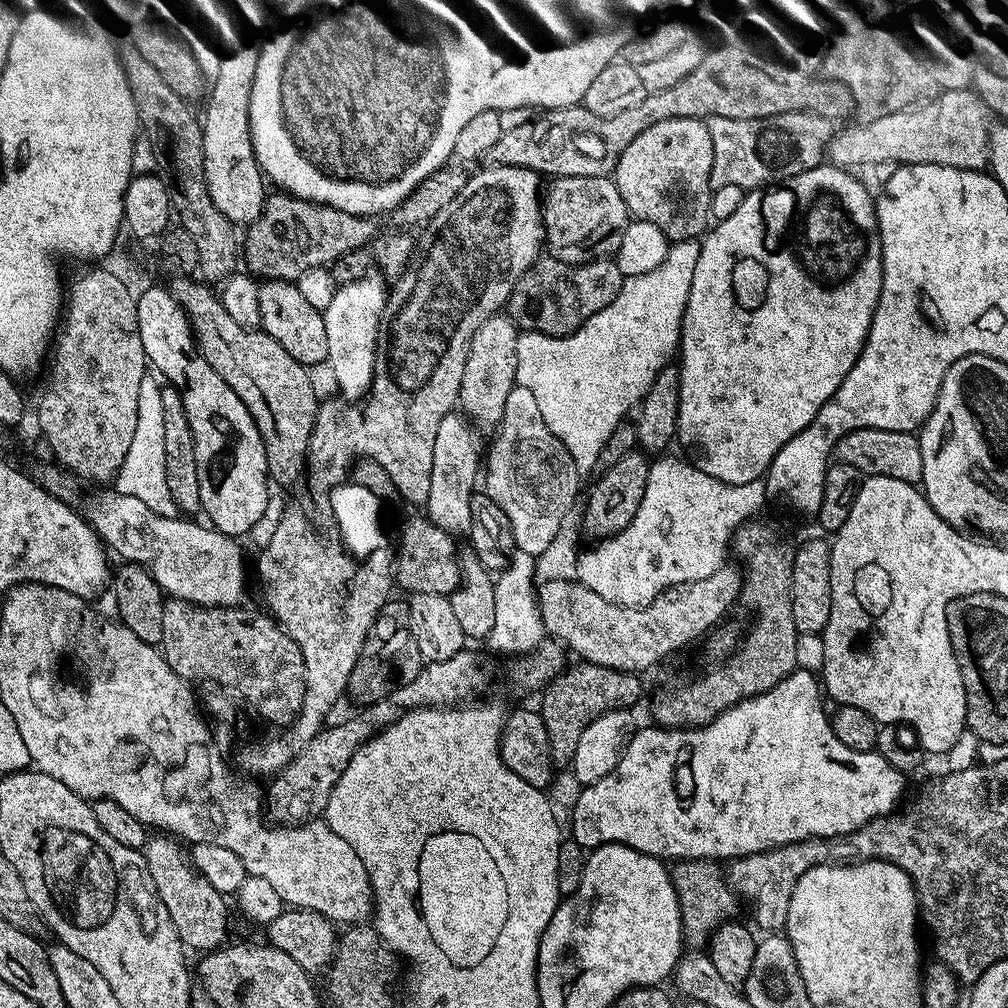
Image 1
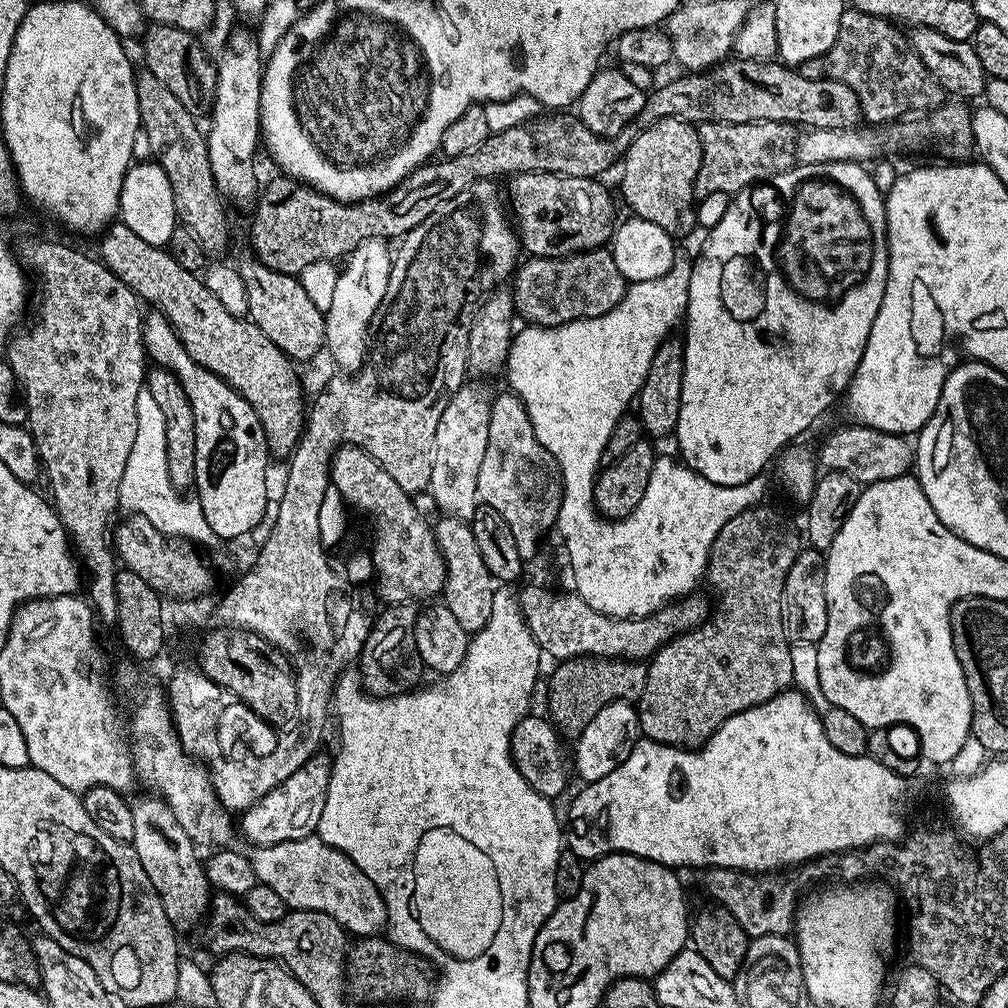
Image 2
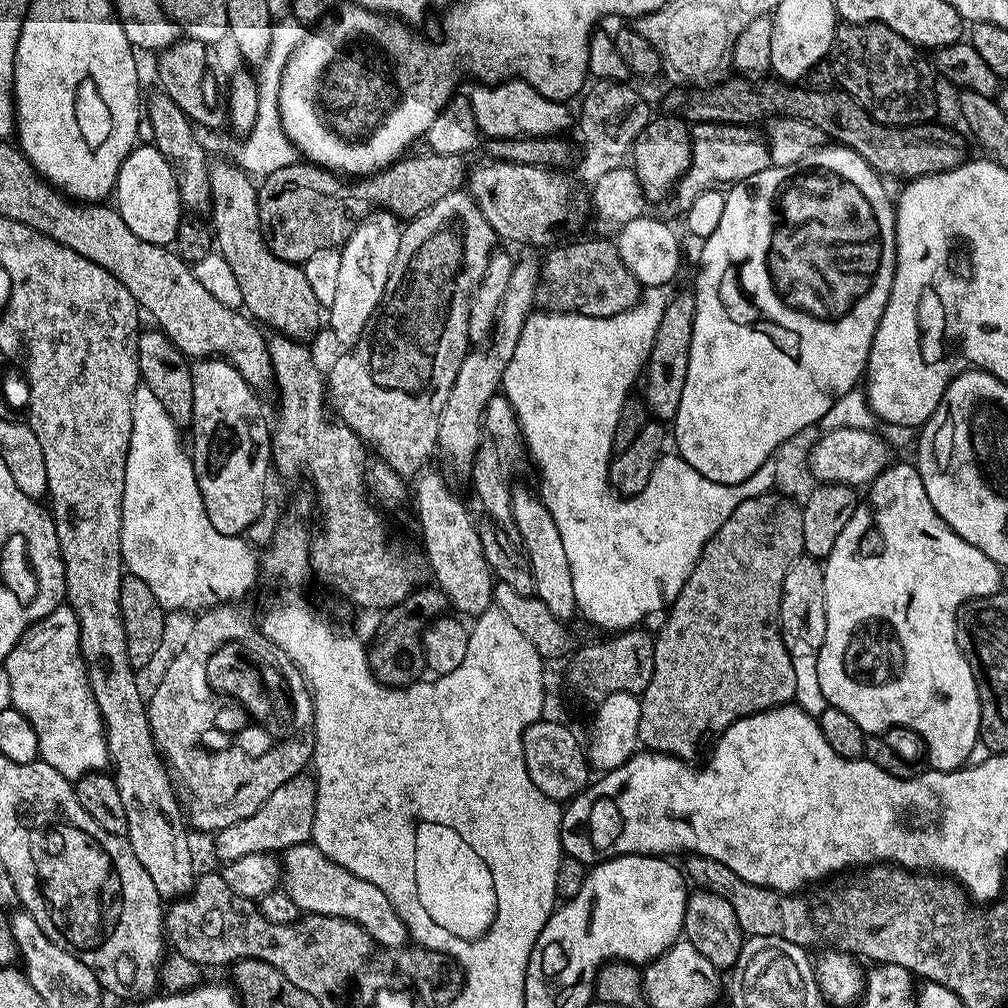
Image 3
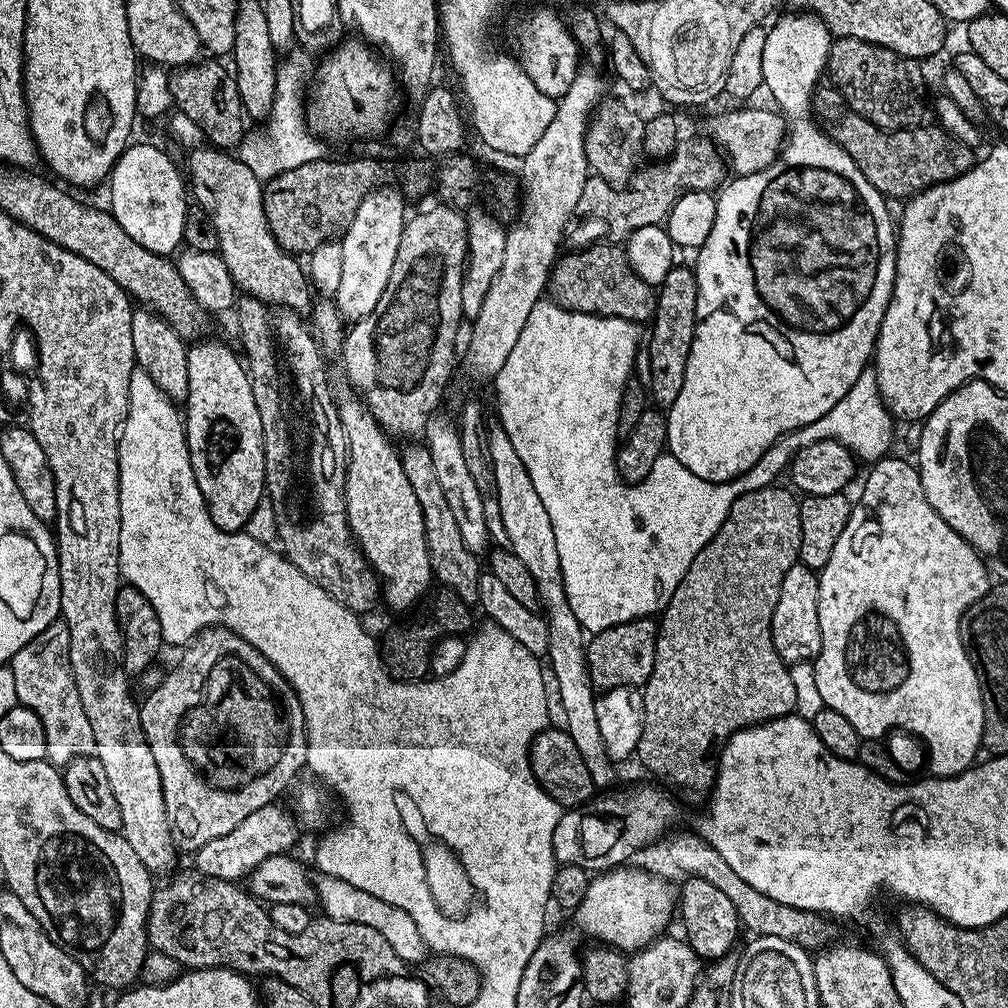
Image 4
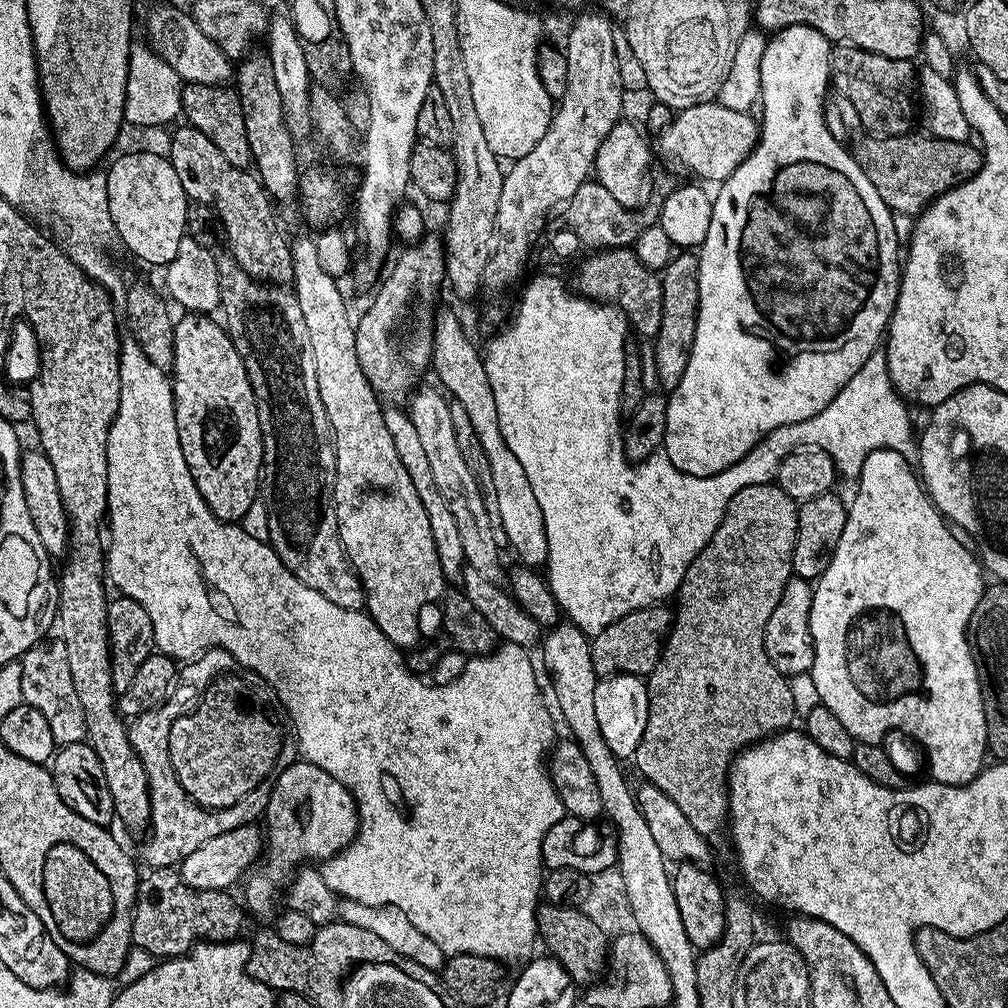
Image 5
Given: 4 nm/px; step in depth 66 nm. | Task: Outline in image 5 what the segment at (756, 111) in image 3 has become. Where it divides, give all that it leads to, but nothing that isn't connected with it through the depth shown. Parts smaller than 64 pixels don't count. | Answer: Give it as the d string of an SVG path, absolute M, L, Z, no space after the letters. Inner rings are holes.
M927 134L916 135L869 135L864 138L868 140L854 148L854 155L866 178L870 178L874 190L878 190L878 198L882 198L888 209L900 218L919 216L939 196L974 178L984 165L984 153L975 148L975 143L946 142Z

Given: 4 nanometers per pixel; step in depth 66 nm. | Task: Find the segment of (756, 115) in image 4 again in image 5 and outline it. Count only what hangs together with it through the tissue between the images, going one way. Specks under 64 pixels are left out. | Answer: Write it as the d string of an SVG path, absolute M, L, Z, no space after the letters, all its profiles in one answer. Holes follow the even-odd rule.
M716 100L681 109L670 126L659 133L657 151L660 150L666 161L690 170L701 181L723 183L756 148L759 121L751 116L748 112L723 107Z

